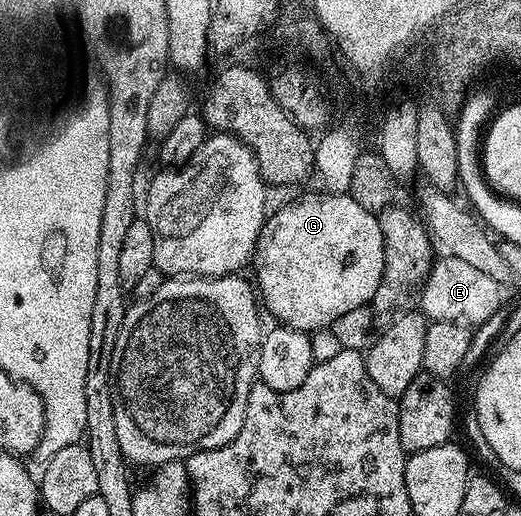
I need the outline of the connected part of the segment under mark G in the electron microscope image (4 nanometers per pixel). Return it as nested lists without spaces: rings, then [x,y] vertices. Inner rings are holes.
[[[348,193],[344,195],[320,194],[301,195],[298,199],[293,199],[290,203],[283,204],[274,215],[272,212],[261,227],[261,232],[257,237],[257,246],[251,260],[251,267],[257,270],[255,287],[259,292],[259,299],[263,304],[264,310],[266,312],[269,310],[277,318],[276,322],[278,324],[293,327],[296,331],[304,331],[306,333],[332,328],[333,322],[339,317],[343,317],[343,313],[366,306],[379,289],[381,278],[383,277],[383,265],[385,264],[385,242],[383,241],[383,233],[376,214],[363,209],[363,205],[359,205],[359,201],[355,201],[353,196]]]

